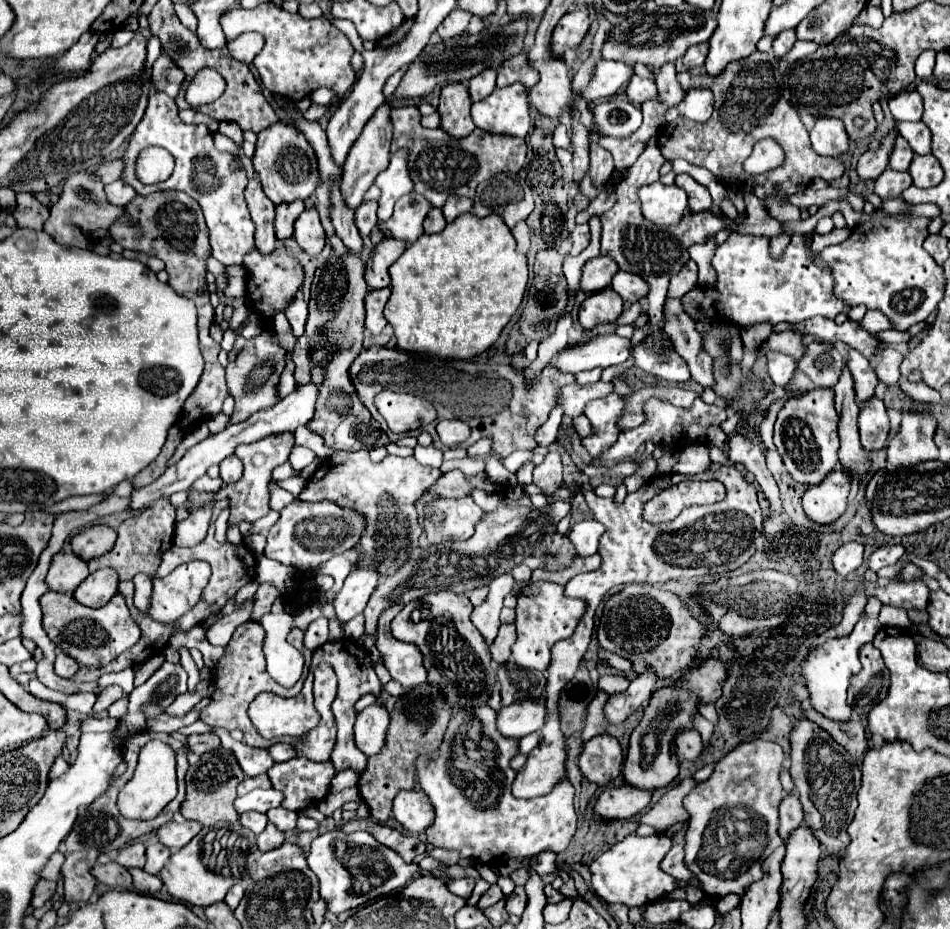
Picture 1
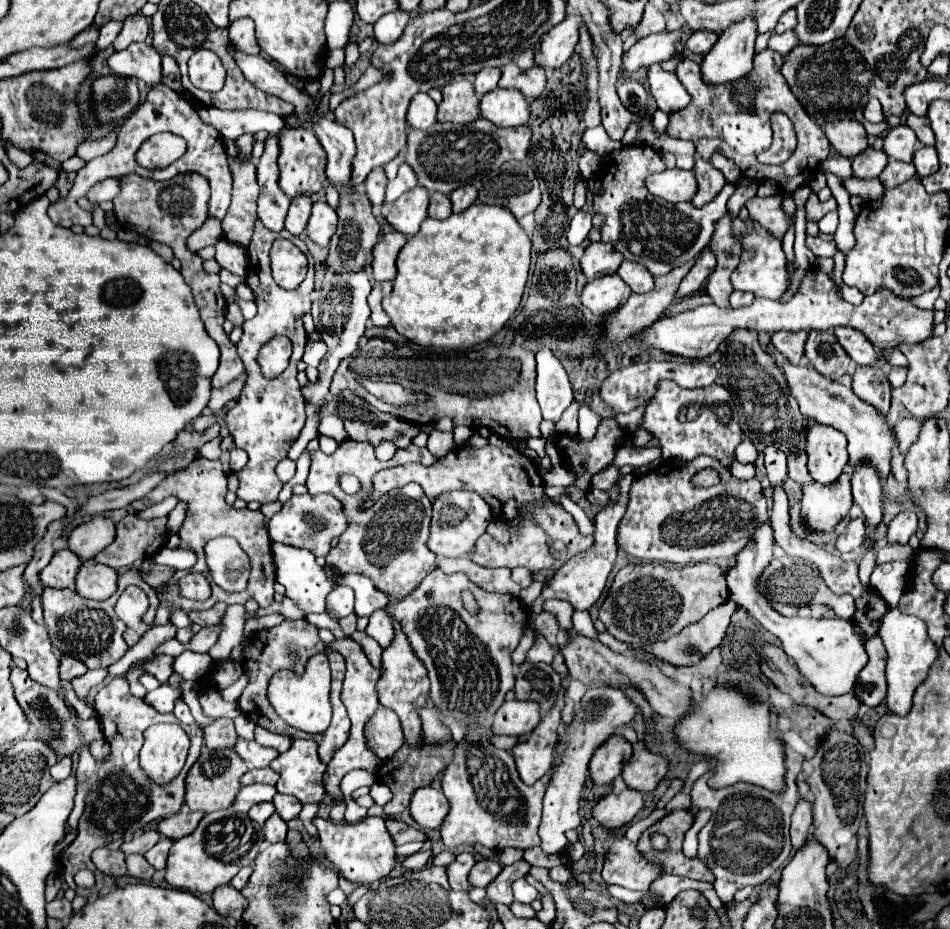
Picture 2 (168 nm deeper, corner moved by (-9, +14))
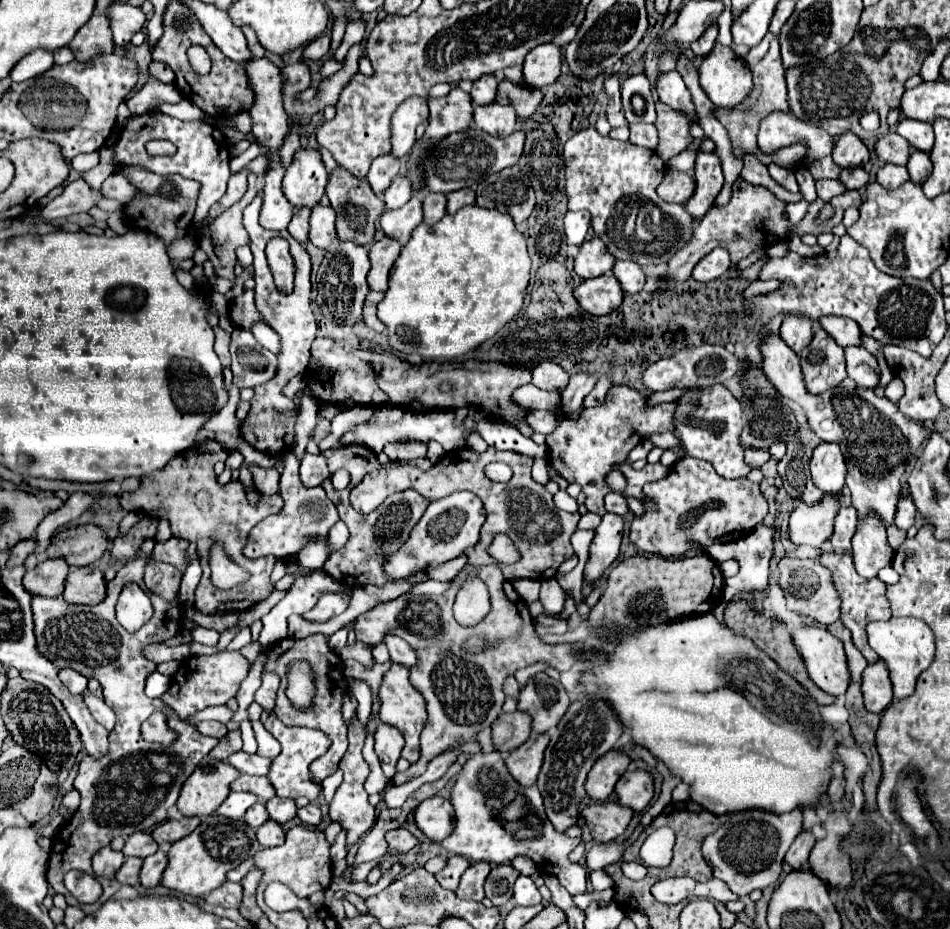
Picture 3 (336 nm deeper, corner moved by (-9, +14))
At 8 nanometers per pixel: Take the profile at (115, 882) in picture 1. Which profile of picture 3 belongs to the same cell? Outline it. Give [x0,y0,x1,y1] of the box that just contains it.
[92,846,124,878]

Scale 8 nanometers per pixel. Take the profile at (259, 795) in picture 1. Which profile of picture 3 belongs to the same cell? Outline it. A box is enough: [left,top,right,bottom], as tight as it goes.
[218,792,258,820]

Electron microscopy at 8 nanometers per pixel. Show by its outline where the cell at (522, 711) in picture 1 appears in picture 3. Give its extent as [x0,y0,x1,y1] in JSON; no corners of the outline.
[492,712,532,752]

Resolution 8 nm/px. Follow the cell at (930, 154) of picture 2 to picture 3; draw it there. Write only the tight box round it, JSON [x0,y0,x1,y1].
[908,150,932,184]

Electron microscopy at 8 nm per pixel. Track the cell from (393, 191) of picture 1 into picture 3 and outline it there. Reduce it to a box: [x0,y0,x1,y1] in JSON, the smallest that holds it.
[384,174,412,208]

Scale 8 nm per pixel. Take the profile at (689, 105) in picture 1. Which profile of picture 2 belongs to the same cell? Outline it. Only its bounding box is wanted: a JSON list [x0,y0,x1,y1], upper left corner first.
[648,64,690,114]

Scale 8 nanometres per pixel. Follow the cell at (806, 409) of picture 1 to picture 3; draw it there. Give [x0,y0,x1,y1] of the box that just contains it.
[810,442,846,494]

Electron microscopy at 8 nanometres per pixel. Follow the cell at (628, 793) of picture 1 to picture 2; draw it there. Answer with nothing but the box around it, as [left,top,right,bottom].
[590,788,644,828]

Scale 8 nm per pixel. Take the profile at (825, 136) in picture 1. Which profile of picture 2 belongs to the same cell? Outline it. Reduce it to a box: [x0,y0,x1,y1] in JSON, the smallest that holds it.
[826,120,868,158]

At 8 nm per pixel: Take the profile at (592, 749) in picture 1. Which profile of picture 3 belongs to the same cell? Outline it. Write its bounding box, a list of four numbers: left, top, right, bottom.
[586,750,630,800]

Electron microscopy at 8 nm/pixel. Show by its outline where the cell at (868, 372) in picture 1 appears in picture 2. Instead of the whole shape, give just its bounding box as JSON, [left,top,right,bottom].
[834,326,878,366]

